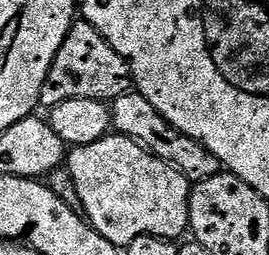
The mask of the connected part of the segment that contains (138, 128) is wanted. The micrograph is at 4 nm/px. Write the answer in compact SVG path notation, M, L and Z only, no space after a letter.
M130 91L119 95L111 103L111 112L114 134L138 141L145 150L154 153L160 161L180 171L190 183L206 181L214 177L216 173L222 172L223 167L219 163L219 159L215 159L215 155L211 155L211 151L207 151L207 147L203 147L203 143L195 143L195 139L191 139L175 127L171 127L171 123L167 123L167 119L163 119L163 115L159 115L159 111L155 111L155 107L151 107L151 103L147 99L143 99L141 93Z

